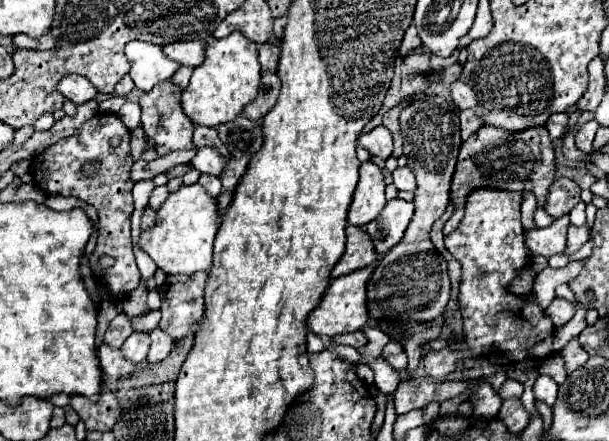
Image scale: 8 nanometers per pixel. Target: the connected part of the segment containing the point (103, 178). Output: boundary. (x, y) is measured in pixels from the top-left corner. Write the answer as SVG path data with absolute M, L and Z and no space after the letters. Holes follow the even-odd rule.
M96 114L90 120L86 120L76 132L68 138L62 138L60 142L46 148L34 166L34 182L44 190L46 194L60 194L60 196L74 196L88 204L92 204L98 210L98 240L96 248L90 254L90 268L96 278L100 278L108 290L118 296L118 300L124 300L132 290L140 284L140 272L134 260L132 252L132 238L130 238L130 216L134 210L132 202L132 182L130 182L130 130L120 122L114 114ZM112 138L120 138L120 146L112 146ZM96 162L98 170L94 176L84 174L84 164ZM108 254L116 262L108 270L100 270L96 260L98 256Z

